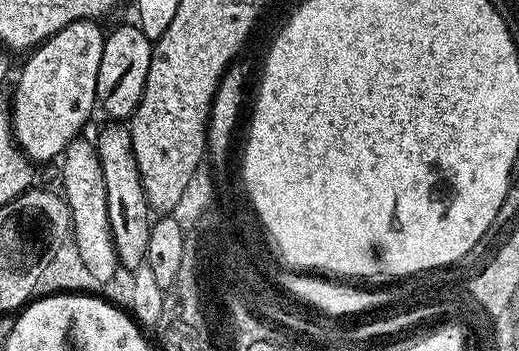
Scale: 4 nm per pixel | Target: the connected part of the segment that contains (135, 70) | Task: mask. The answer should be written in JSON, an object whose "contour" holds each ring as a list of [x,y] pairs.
{"contour":[[[138,25],[131,26],[116,27],[105,34],[102,65],[98,65],[96,102],[99,110],[104,110],[108,114],[107,118],[112,121],[131,120],[138,101],[142,101],[146,77],[150,73],[153,40],[148,39]]]}

